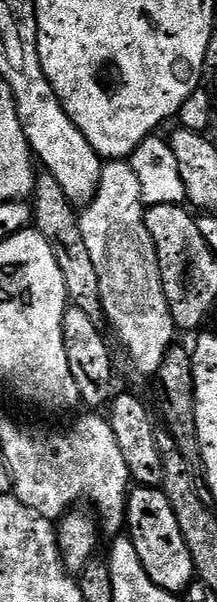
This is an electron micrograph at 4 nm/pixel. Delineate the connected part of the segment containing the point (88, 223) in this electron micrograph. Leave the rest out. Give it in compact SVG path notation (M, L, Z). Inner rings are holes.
M108 160L103 163L96 195L79 211L78 221L86 240L86 252L90 252L90 264L94 264L98 276L103 317L108 317L108 322L112 325L117 340L124 345L133 368L140 374L155 376L158 364L162 364L166 352L173 346L175 338L172 337L177 337L178 331L170 316L170 304L166 304L166 292L162 292L158 252L146 228L145 209L142 188L138 184L138 176L134 176L134 168L124 160Z

